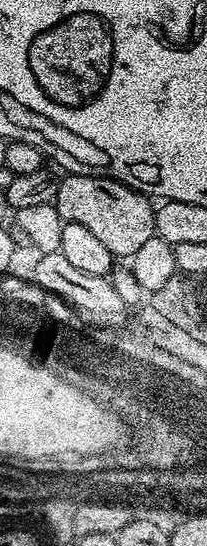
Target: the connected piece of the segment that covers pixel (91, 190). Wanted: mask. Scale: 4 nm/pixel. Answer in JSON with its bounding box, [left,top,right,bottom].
[55,174,156,257]

